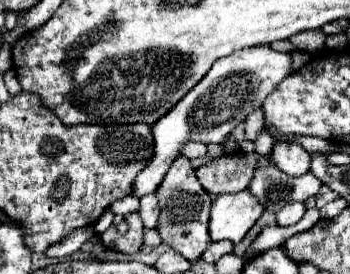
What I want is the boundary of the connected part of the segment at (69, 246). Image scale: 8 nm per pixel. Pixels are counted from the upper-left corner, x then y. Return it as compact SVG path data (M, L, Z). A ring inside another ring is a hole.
M87 228L87 230L73 230L67 238L63 238L63 242L55 244L55 246L49 246L45 250L45 256L51 256L51 258L67 258L71 256L73 252L77 252L87 240L91 240L91 236L95 234L93 228Z

